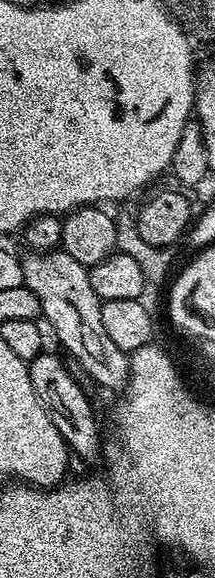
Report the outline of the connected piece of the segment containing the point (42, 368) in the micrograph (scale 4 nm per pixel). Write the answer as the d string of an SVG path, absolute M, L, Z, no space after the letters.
M45 352L28 363L28 371L34 384L34 392L38 392L38 400L42 400L50 420L54 420L54 428L58 428L69 451L80 458L96 458L99 454L101 457L100 426L96 423L92 402L84 395L83 388L76 383L75 376L64 367L63 360L55 358L51 352Z

